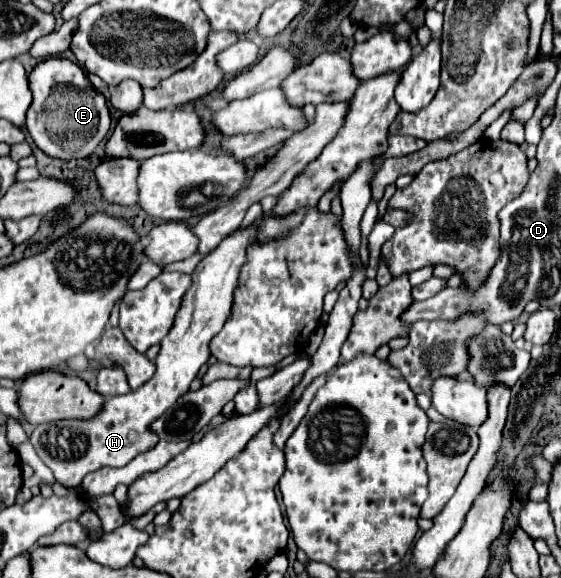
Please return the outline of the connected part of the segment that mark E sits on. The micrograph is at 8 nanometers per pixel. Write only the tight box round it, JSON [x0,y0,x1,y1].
[26,57,110,161]

